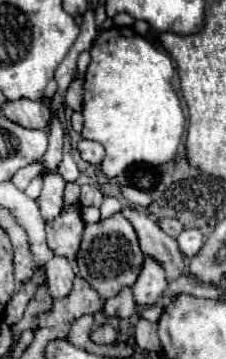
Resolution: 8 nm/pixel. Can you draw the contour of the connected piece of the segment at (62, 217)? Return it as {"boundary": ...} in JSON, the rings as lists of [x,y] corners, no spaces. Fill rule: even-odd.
{"boundary":[[[66,183],[64,207],[54,221],[46,223],[48,247],[66,259],[74,259],[84,237],[84,219],[80,211],[80,185]]]}

